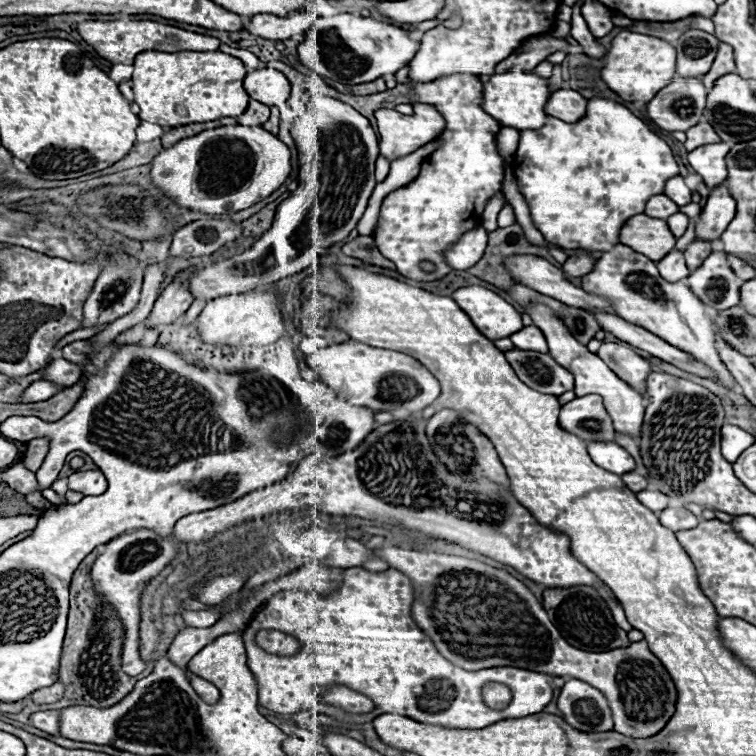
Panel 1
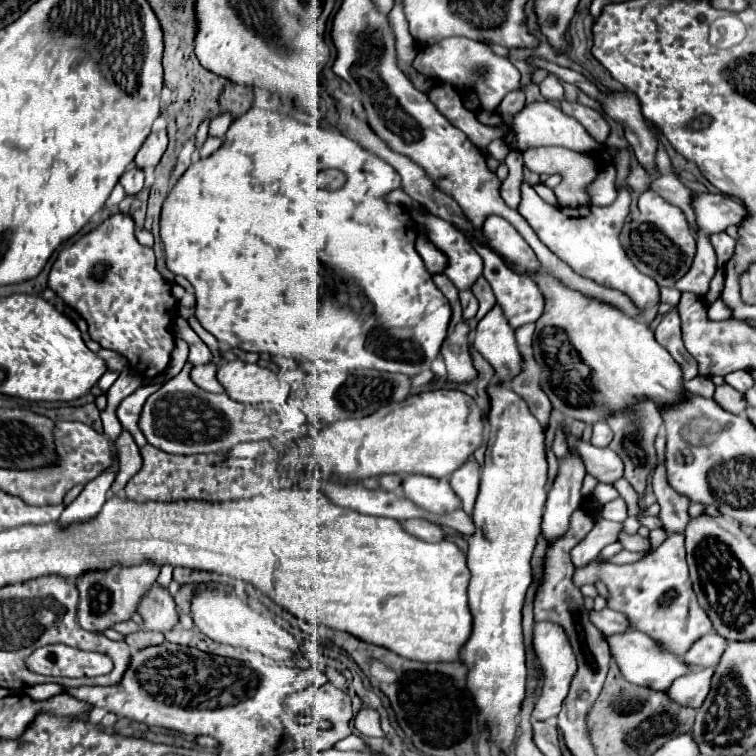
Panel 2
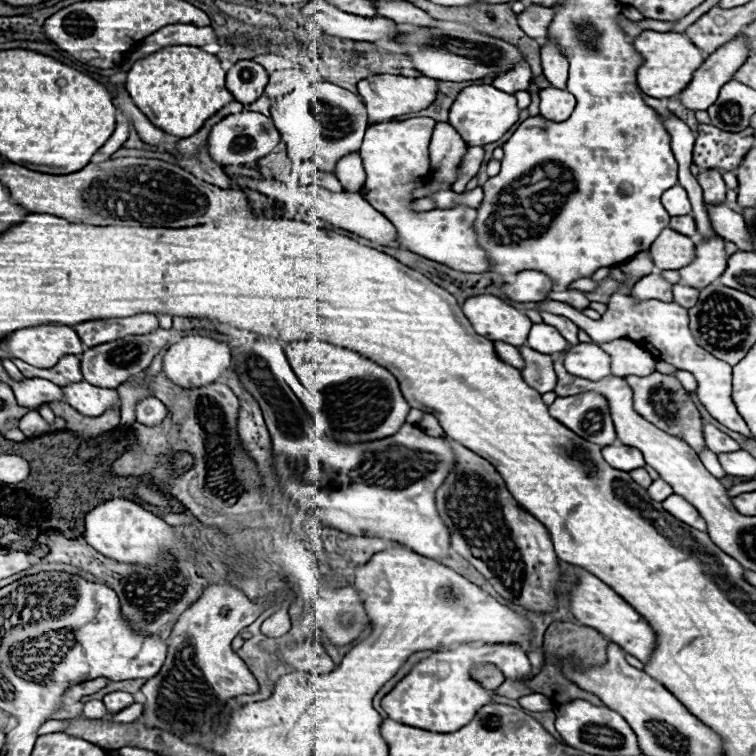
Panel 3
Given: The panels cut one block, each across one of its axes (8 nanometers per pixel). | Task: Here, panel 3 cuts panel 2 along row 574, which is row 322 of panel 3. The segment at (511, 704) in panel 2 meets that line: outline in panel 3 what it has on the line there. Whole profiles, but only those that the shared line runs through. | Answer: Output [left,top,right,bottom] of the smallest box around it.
[462,294,530,346]

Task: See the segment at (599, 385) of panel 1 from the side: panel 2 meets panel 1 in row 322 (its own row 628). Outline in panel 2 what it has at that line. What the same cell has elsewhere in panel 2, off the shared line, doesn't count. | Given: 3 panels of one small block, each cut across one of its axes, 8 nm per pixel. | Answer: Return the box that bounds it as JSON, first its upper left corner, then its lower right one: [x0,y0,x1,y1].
[532,622,578,720]

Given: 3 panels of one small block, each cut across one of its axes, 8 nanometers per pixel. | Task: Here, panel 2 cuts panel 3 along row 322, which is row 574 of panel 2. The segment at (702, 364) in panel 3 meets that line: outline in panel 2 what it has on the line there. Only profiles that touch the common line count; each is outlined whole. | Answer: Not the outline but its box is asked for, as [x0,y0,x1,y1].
[573,532,712,654]

